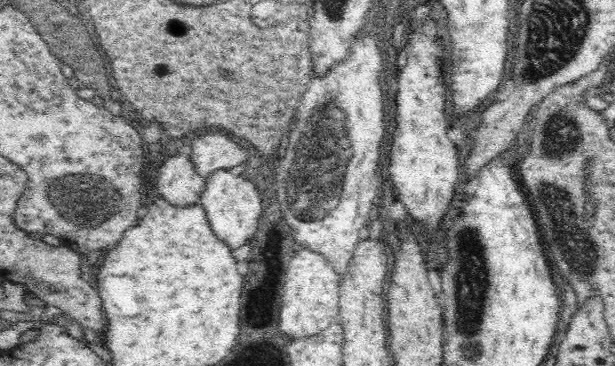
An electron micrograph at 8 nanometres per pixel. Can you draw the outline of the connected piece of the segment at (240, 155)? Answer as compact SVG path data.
M218 129L206 130L192 139L192 162L199 175L205 178L221 168L234 168L238 163L246 161L247 147L242 149L240 143L236 143L232 137L218 131Z

